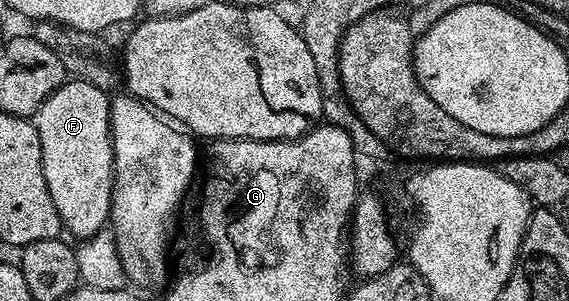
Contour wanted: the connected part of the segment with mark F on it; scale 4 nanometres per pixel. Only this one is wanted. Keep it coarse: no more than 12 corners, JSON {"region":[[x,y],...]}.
{"region":[[67,80],[36,114],[44,183],[74,239],[110,220],[109,92]]}

